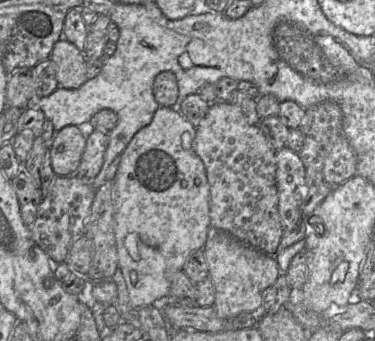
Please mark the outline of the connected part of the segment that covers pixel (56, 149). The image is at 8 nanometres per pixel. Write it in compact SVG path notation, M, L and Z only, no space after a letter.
M75 125L60 129L50 145L50 162L56 176L74 175L85 148L86 138Z

